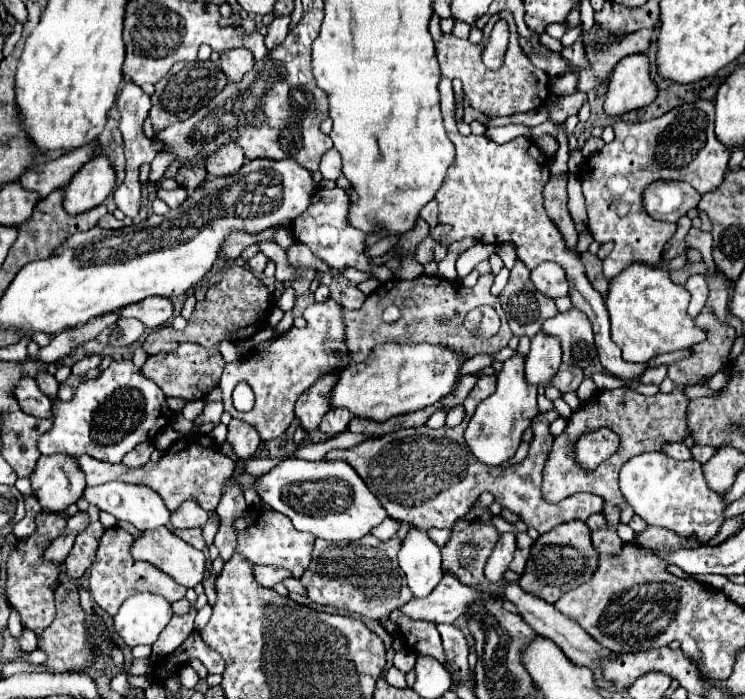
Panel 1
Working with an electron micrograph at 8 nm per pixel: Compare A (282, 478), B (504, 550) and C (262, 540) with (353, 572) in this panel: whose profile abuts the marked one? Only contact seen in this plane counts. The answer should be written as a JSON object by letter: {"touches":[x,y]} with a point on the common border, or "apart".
{"A":{"touches":[343,540]},"B":"apart","C":{"touches":[311,557]}}

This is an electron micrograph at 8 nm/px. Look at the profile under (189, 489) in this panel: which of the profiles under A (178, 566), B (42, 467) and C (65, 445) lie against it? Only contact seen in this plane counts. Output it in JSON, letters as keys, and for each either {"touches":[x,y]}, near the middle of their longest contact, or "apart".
{"A":"apart","B":{"touches":[81,470]},"C":{"touches":[98,459]}}

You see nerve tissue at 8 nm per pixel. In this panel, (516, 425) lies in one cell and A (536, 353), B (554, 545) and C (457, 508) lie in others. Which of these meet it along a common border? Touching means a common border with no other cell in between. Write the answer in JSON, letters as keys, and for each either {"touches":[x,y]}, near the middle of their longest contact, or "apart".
{"A":{"touches":[525,376]},"B":"apart","C":{"touches":[468,423]}}

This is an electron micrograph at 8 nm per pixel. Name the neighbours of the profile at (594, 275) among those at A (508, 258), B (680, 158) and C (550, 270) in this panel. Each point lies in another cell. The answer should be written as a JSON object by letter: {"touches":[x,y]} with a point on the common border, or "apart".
{"A":"apart","B":{"touches":[603,272]},"C":"apart"}

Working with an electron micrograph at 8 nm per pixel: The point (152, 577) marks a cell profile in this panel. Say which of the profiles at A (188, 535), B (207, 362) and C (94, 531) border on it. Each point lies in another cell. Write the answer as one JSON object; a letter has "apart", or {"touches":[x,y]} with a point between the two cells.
{"A":"apart","B":"apart","C":{"touches":[97,549]}}

